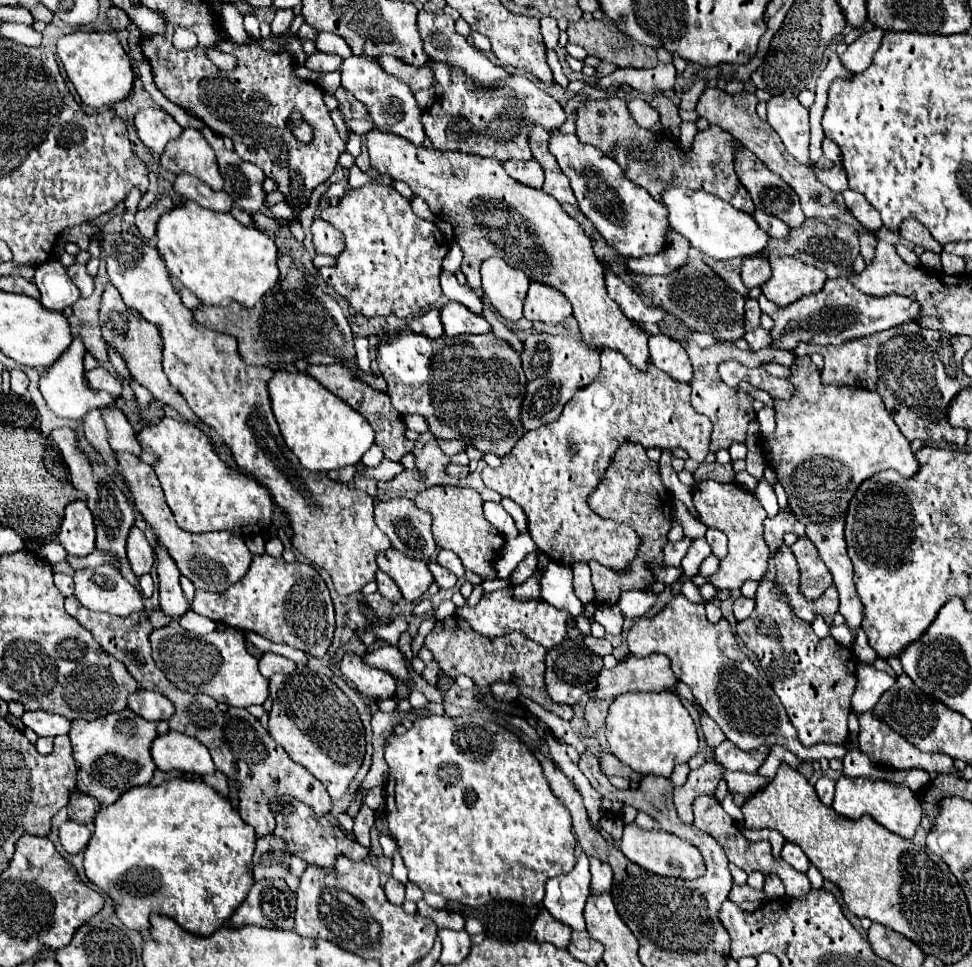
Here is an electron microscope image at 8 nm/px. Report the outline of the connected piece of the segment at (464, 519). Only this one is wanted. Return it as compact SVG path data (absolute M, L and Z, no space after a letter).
M430 486L416 496L416 506L432 516L432 534L436 538L438 548L446 548L456 552L464 568L480 574L486 580L496 580L496 558L504 546L504 538L498 538L498 530L484 518L482 498L472 488L460 486Z

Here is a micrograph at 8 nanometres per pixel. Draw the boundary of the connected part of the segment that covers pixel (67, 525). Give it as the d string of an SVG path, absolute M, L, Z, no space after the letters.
M82 500L68 504L58 534L64 550L72 556L88 556L94 550L94 538L94 520L88 506L84 506Z

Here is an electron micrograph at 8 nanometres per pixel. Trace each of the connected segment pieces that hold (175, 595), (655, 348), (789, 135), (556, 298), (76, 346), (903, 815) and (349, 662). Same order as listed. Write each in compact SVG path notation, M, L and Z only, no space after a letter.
M156 544L156 556L158 556L158 578L160 578L160 586L158 586L160 610L172 620L178 620L190 610L190 604L180 588L180 572L160 544Z
M658 334L658 336L650 336L648 348L650 348L650 362L656 368L660 368L662 372L666 372L678 382L692 380L692 364L688 354L684 354L684 348L680 346L680 342L664 334Z
M772 96L768 100L768 122L770 126L778 132L778 136L782 138L786 150L798 160L798 162L804 162L808 166L810 160L808 160L808 136L810 136L810 126L808 126L808 112L806 108L798 102L798 98L784 98L784 96Z
M540 282L530 284L530 290L524 302L526 320L562 324L570 314L572 314L572 306L558 290L552 290Z
M76 334L72 340L72 346L68 346L68 350L52 364L44 370L44 374L40 374L40 382L38 388L48 404L48 408L60 416L60 418L72 418L72 420L82 420L84 414L92 408L104 408L108 404L112 404L116 398L112 398L110 394L104 394L100 390L92 390L86 384L86 376L84 376L84 354L86 354L86 346L82 342L82 338Z
M844 776L838 778L832 808L836 814L850 818L850 820L858 820L864 814L868 814L878 824L882 824L884 828L888 828L890 832L894 832L902 838L912 838L920 824L920 818L922 818L922 806L918 802L916 794L908 786L896 786L896 784L884 782L884 780L844 778Z
M346 652L340 660L340 672L356 684L358 692L374 702L394 696L395 679L388 672L370 667L354 652Z

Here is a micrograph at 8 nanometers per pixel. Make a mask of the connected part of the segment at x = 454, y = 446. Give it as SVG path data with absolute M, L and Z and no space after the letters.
M453 439L453 440L438 440L440 448L448 456L453 456L459 452L464 451L467 447L467 443L463 440Z

